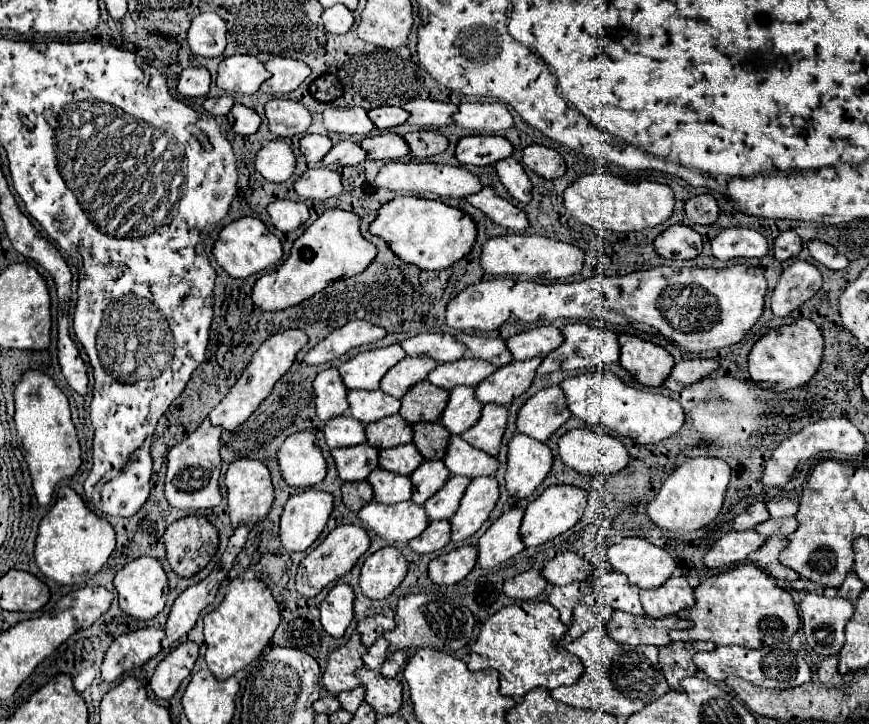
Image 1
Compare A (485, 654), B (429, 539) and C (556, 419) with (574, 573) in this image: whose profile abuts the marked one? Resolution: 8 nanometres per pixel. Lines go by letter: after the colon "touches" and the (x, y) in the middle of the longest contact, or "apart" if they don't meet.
A: apart
B: apart
C: apart

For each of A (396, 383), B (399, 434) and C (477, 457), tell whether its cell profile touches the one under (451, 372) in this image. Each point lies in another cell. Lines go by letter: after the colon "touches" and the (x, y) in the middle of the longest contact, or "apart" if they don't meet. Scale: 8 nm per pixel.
A: touches (431, 370)
B: apart
C: apart

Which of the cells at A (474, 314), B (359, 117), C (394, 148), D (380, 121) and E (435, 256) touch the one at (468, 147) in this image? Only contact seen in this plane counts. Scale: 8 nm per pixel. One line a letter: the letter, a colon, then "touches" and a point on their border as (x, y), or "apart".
A: apart
B: apart
C: apart
D: apart
E: apart

